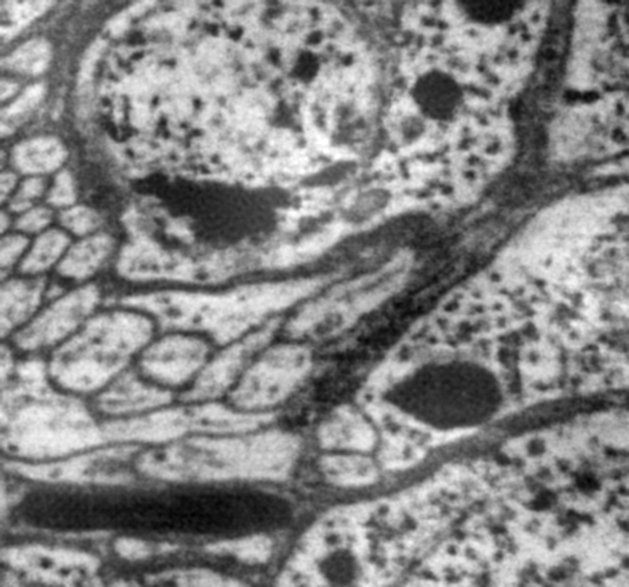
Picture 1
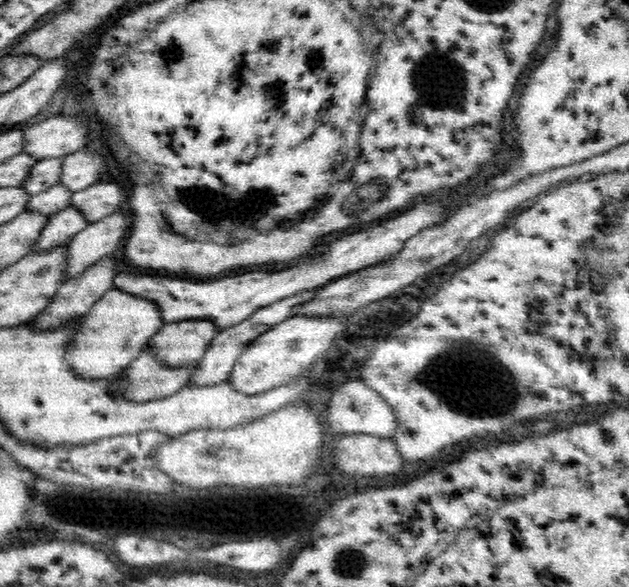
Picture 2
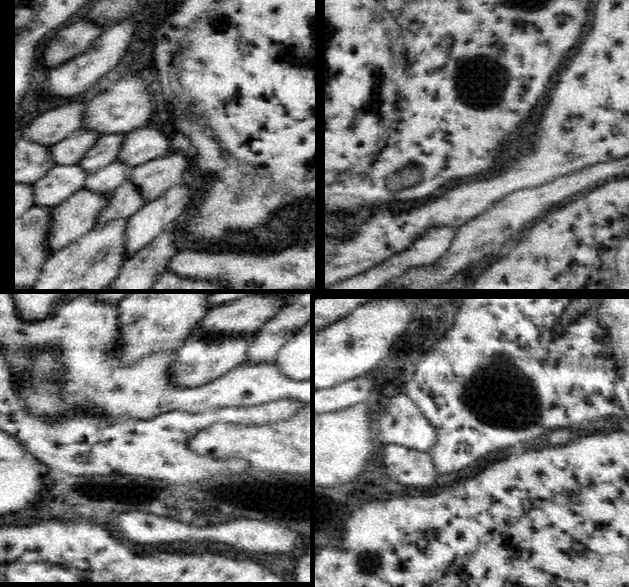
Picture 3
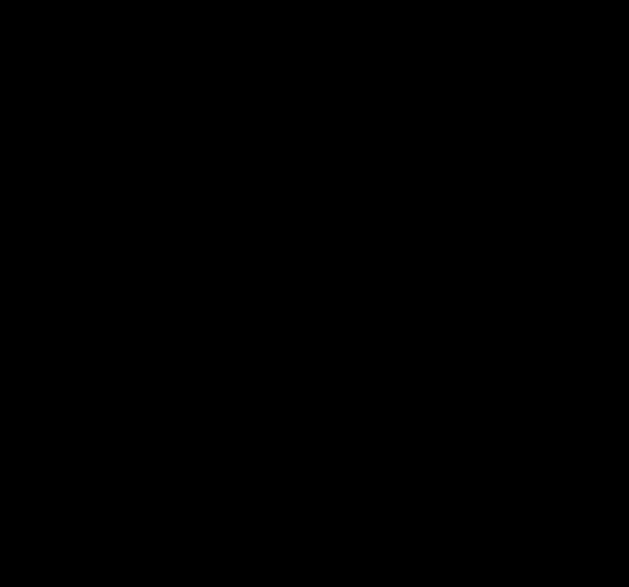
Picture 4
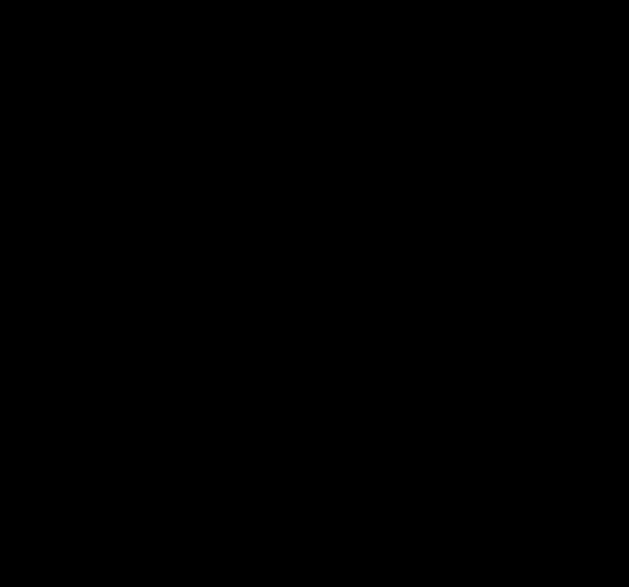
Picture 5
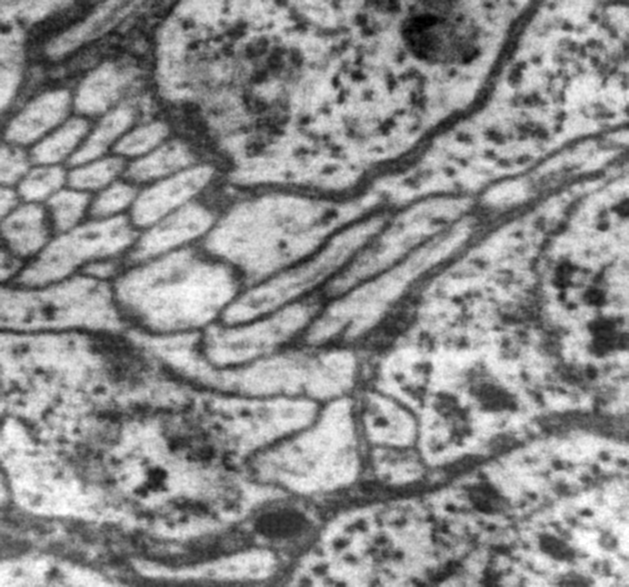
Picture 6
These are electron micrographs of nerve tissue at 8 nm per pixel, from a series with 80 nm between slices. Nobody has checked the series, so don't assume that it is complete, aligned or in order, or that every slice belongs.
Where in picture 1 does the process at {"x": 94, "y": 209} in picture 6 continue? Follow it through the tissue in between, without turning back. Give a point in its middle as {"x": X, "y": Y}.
{"x": 49, "y": 247}

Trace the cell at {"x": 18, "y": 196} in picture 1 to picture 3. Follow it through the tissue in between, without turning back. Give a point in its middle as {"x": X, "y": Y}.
{"x": 107, "y": 150}

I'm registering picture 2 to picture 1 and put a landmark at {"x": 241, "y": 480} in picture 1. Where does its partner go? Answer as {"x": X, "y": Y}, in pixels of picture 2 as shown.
{"x": 243, "y": 478}

